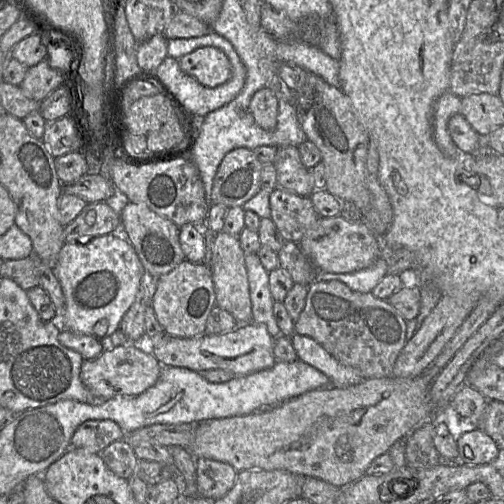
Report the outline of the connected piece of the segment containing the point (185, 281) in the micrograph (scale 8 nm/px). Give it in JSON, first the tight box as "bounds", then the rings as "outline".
{"bounds":[152,259,216,338],"outline":[[[186,259],[157,278],[152,308],[164,333],[177,338],[192,338],[206,333],[207,318],[216,305],[216,293],[210,267]]]}

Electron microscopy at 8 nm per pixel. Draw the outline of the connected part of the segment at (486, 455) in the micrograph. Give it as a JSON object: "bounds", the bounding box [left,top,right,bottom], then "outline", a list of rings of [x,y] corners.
{"bounds":[457,427,501,465],"outline":[[[470,427],[457,439],[460,461],[466,465],[487,464],[497,458],[501,447],[487,433],[476,427]]]}

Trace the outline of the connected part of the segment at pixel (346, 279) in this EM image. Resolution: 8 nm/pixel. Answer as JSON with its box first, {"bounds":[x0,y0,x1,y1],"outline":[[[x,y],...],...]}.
{"bounds":[317,257,387,293],"outline":[[[379,257],[371,266],[344,274],[319,273],[317,280],[339,281],[351,290],[361,293],[372,292],[382,278],[387,274],[387,262]]]}

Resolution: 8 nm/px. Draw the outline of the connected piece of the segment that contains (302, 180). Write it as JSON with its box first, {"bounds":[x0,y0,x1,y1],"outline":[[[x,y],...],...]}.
{"bounds":[273,147,314,197],"outline":[[[277,147],[273,165],[277,174],[277,187],[302,197],[310,197],[314,192],[311,172],[300,159],[298,147]]]}

